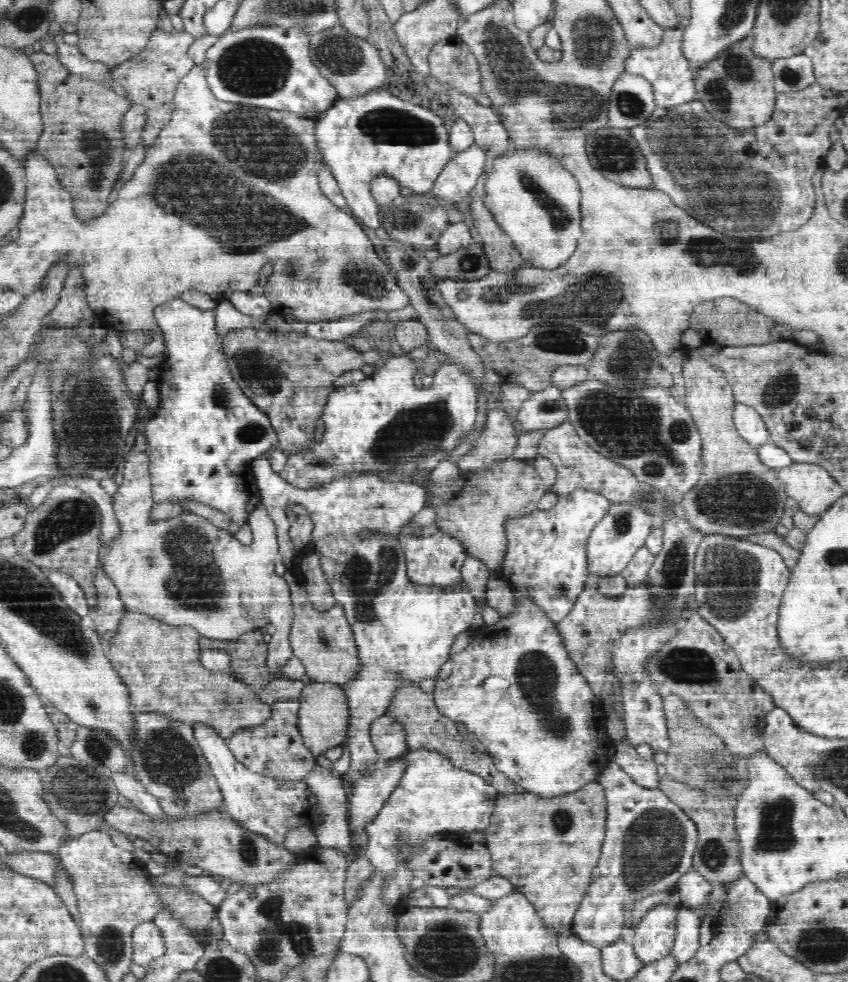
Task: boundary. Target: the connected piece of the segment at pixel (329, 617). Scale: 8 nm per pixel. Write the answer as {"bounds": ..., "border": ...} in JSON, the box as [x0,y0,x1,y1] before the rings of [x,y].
{"bounds":[283,570,365,685],"border":[[[288,570],[283,576],[290,585],[294,611],[289,639],[294,654],[303,662],[307,682],[339,685],[356,682],[362,676],[365,664],[362,663],[362,657],[358,653],[358,647],[343,608],[336,604],[328,612],[316,612],[307,601],[302,583],[292,575],[292,572]]]}

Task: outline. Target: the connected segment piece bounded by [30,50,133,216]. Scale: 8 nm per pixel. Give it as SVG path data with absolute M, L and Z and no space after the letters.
M40 51L30 55L39 77L41 113L45 130L36 151L48 157L62 184L74 197L78 215L106 210L114 186L120 182L131 150L126 144L125 116L133 102L115 91L71 73L60 56Z

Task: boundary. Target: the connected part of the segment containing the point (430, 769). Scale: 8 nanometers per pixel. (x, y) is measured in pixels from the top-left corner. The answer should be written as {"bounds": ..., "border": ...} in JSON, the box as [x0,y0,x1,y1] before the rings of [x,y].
{"bounds":[363,749,499,872],"border":[[[408,749],[403,754],[402,760],[406,763],[406,768],[402,772],[397,788],[389,797],[390,804],[386,804],[378,819],[369,828],[366,828],[369,832],[369,843],[363,854],[366,854],[366,857],[374,863],[378,871],[388,872],[393,868],[393,851],[390,851],[390,846],[394,844],[394,836],[398,836],[398,832],[416,840],[440,832],[484,830],[490,825],[492,812],[499,795],[499,792],[482,776],[457,768],[448,756],[437,749]]]}

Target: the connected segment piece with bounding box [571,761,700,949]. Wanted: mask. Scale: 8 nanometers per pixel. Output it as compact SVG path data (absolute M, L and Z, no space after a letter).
M614 761L610 763L599 784L604 788L607 800L606 840L597 866L600 876L584 896L574 916L571 932L601 949L621 938L624 906L632 904L637 898L678 884L680 878L693 865L700 829L662 789L650 789L637 784L621 764Z

